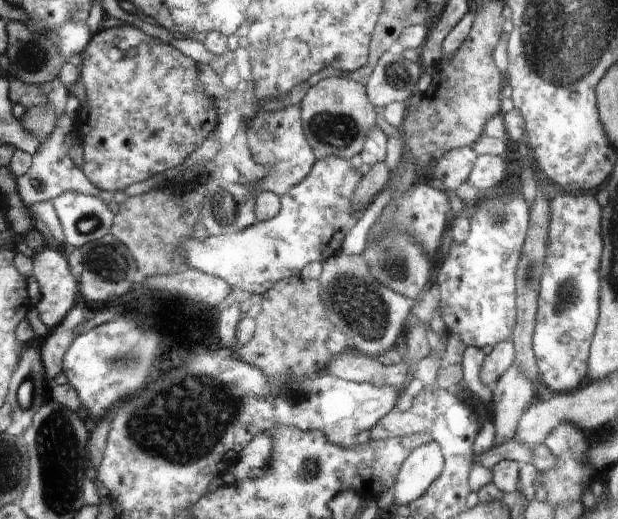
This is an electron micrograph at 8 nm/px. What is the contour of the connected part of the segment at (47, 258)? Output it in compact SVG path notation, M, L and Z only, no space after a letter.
M48 248L33 256L33 276L40 286L40 298L35 307L40 320L48 329L54 329L74 306L78 286L64 256Z

